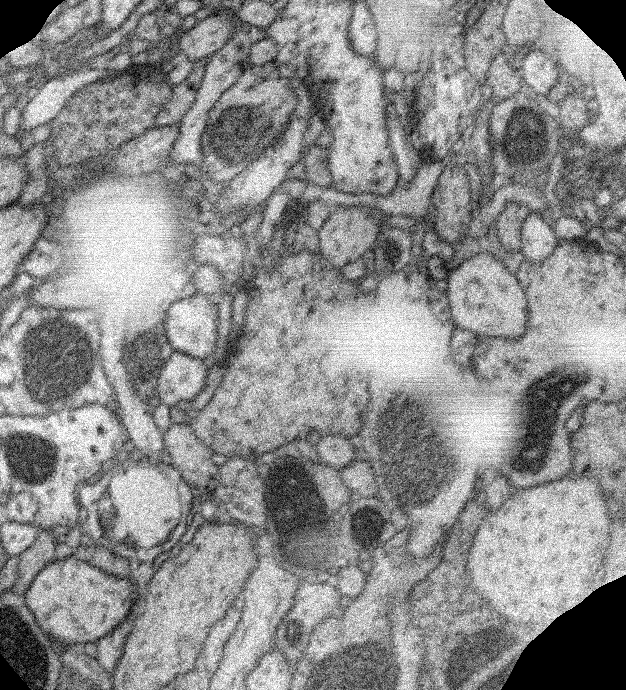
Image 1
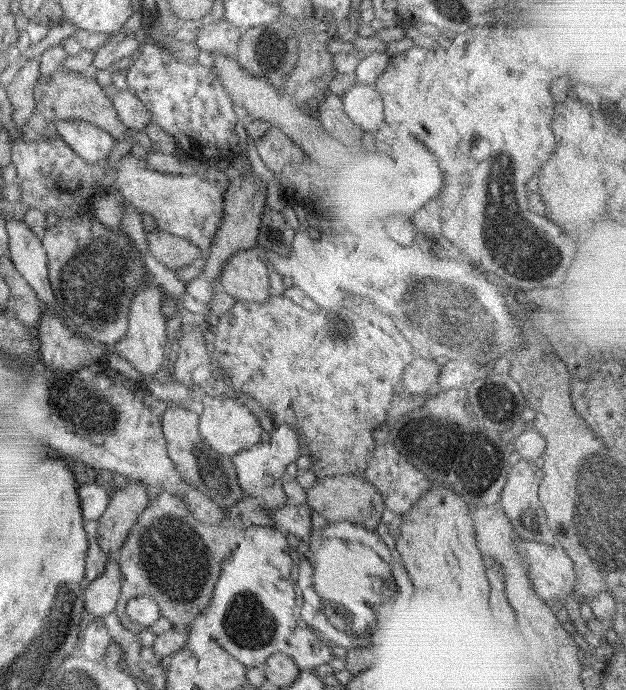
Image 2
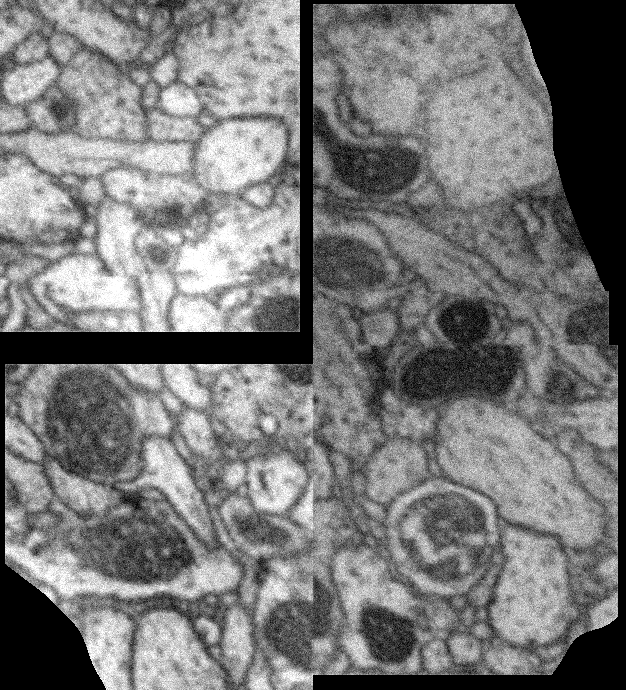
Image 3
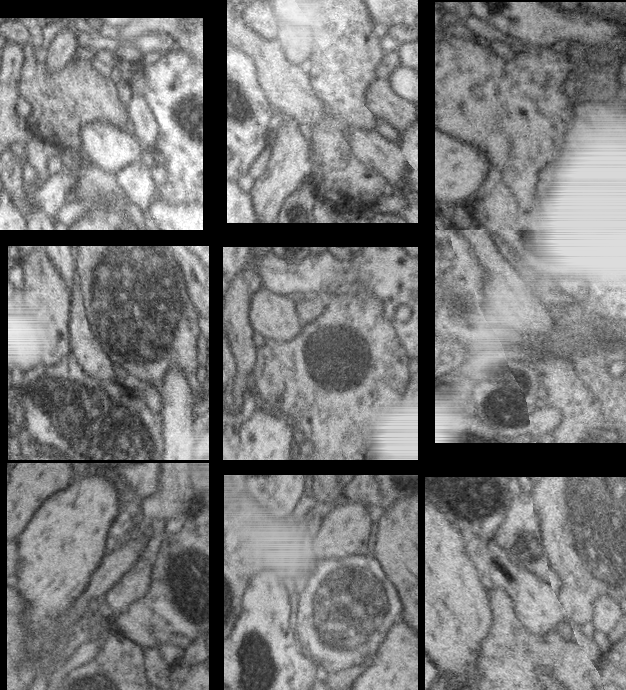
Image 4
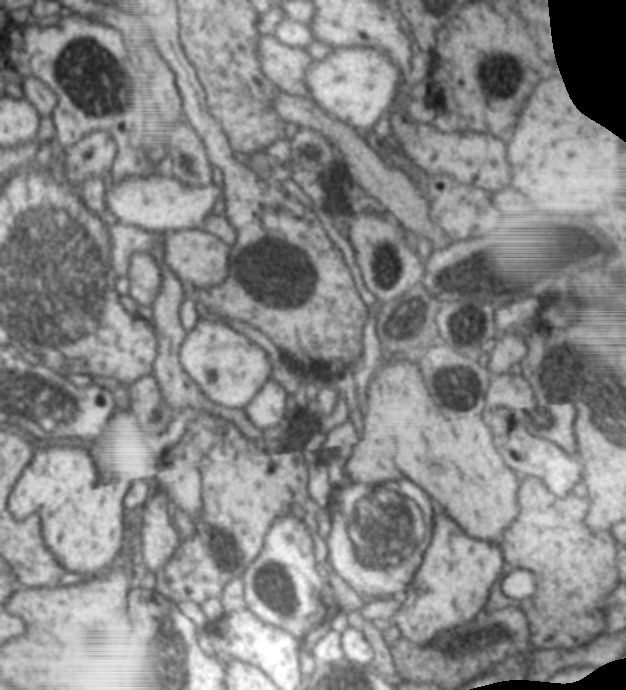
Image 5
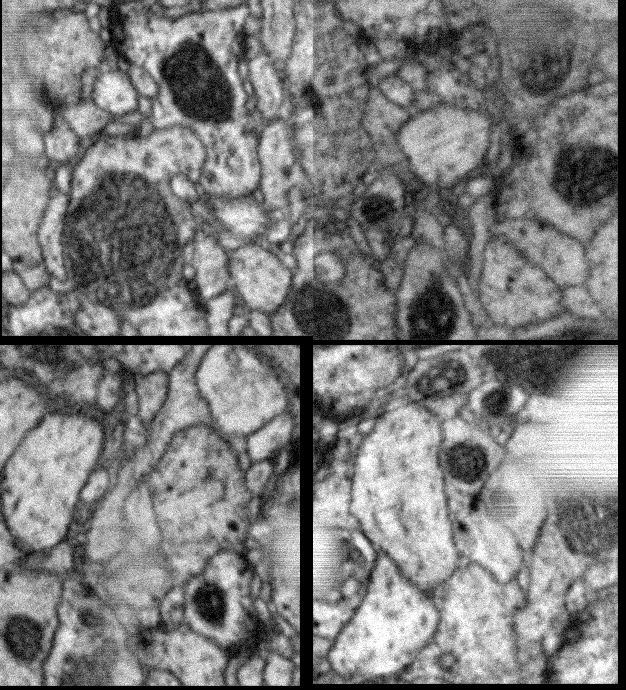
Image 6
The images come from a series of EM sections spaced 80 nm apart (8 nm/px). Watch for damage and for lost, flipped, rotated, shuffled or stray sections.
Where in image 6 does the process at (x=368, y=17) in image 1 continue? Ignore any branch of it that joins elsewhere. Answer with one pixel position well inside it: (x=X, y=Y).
(x=114, y=92)

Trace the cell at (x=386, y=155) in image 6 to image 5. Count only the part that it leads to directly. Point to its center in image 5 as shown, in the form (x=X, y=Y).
(x=284, y=65)

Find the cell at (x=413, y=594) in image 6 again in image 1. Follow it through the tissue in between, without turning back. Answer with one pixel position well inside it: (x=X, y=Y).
(x=75, y=603)

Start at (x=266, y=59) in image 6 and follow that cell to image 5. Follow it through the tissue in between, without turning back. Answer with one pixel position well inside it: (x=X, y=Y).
(x=163, y=82)

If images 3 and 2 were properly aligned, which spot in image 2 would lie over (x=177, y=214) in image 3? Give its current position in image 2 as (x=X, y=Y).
(x=309, y=208)

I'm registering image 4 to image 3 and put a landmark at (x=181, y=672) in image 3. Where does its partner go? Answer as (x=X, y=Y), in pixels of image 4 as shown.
(x=68, y=544)

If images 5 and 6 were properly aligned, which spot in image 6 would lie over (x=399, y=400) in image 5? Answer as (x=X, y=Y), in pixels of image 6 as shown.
(x=402, y=459)

